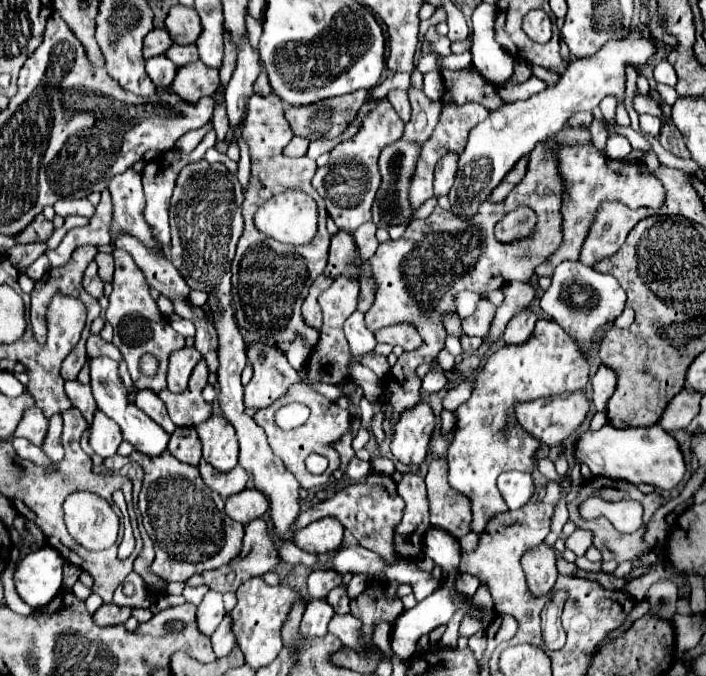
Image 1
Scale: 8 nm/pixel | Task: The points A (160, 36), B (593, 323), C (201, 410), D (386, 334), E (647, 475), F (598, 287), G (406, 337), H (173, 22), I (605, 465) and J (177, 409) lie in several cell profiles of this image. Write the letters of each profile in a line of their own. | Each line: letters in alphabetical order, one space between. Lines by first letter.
A
B F
C J
D G
E I
H

